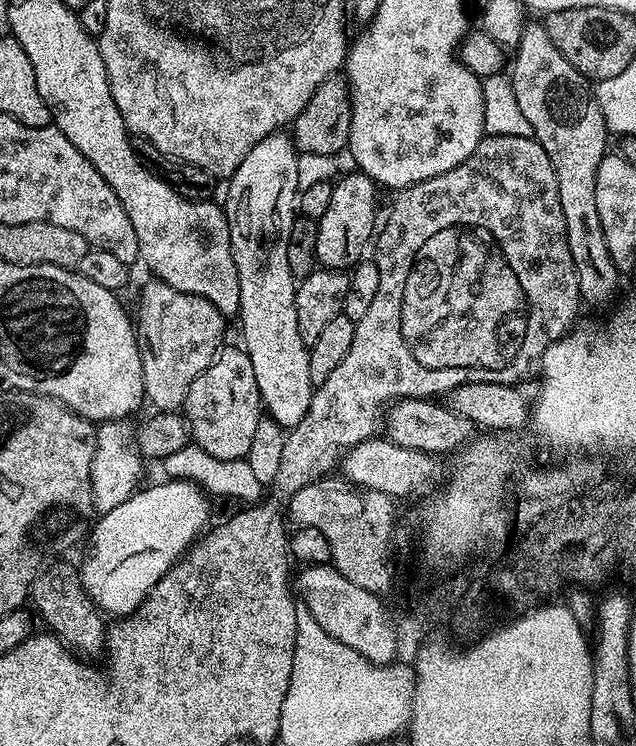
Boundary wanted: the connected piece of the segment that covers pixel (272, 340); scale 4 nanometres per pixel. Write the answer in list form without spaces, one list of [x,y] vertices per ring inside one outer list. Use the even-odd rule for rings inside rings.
[[[273,134],[262,138],[246,158],[242,166],[227,181],[228,197],[222,200],[224,215],[228,218],[230,246],[234,254],[234,266],[238,270],[240,287],[240,310],[238,321],[244,331],[242,347],[248,353],[254,366],[254,378],[267,415],[281,426],[291,426],[306,418],[314,385],[310,378],[308,361],[309,345],[304,344],[299,333],[298,315],[295,313],[295,294],[298,285],[297,277],[292,275],[290,262],[286,262],[286,242],[290,242],[290,226],[298,215],[298,162],[297,149],[291,139],[284,134]]]

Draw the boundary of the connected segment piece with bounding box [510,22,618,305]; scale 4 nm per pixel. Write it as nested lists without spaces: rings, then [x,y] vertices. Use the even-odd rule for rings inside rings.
[[[525,23],[524,33],[519,37],[519,43],[514,49],[516,61],[510,64],[510,79],[514,98],[518,98],[518,107],[530,122],[532,136],[546,150],[546,158],[554,166],[554,174],[558,178],[558,198],[562,198],[562,218],[566,218],[566,242],[570,246],[572,261],[576,267],[576,277],[580,287],[580,299],[585,305],[604,304],[616,292],[616,272],[618,265],[610,258],[608,243],[602,230],[602,222],[598,218],[598,210],[594,202],[594,182],[596,171],[604,155],[610,139],[610,131],[604,124],[599,106],[593,99],[593,93],[586,83],[585,77],[580,75],[566,58],[550,42],[550,34],[543,23]]]

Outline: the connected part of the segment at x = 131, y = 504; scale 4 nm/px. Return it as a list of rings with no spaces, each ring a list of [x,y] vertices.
[[[172,478],[166,483],[169,484],[141,487],[122,506],[103,513],[91,529],[88,557],[84,568],[82,564],[79,569],[80,579],[93,605],[109,617],[131,616],[153,586],[209,527],[209,497],[204,488],[185,479]]]

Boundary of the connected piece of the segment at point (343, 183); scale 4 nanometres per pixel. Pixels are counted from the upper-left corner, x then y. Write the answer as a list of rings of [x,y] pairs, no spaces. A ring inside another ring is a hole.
[[[352,170],[349,176],[344,176],[332,184],[330,202],[327,203],[326,212],[316,225],[318,230],[316,258],[325,269],[351,269],[365,255],[364,247],[367,244],[369,247],[378,224],[376,191],[378,191],[376,181],[359,170]],[[372,227],[374,227],[373,232]]]

